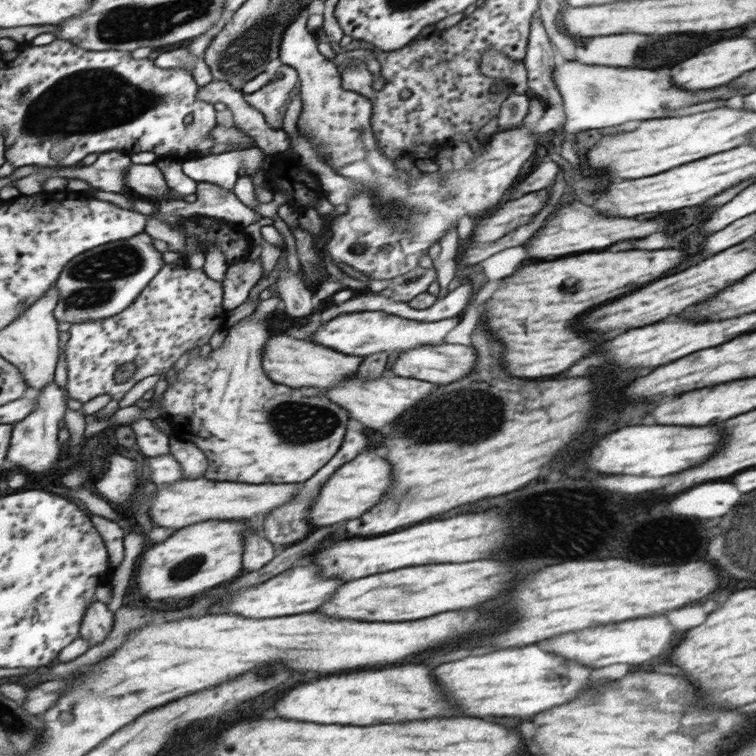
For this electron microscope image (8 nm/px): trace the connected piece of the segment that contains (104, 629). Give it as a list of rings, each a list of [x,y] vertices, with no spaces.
[[[94,601],[86,611],[81,636],[90,642],[90,647],[104,644],[106,638],[114,630],[114,614],[110,612],[106,602]]]

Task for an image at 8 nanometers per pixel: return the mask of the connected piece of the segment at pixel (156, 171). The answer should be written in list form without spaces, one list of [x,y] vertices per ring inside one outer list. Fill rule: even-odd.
[[[134,164],[126,181],[130,188],[144,195],[145,199],[156,203],[172,200],[170,192],[174,188],[170,186],[166,175],[157,164]]]

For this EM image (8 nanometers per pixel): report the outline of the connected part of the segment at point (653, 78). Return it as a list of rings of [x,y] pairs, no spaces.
[[[576,59],[555,66],[552,78],[564,100],[563,108],[566,118],[568,118],[566,132],[606,128],[606,126],[616,126],[616,124],[622,124],[628,120],[662,118],[664,106],[670,106],[672,110],[676,110],[682,106],[692,106],[692,104],[720,100],[720,98],[726,100],[726,98],[736,96],[734,90],[728,90],[728,88],[692,94],[692,92],[678,90],[676,86],[672,86],[668,76],[660,76],[650,70],[596,66],[596,64],[578,62]]]

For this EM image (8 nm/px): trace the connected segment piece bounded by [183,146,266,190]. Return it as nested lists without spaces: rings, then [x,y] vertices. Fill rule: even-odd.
[[[254,146],[185,160],[183,166],[185,173],[194,180],[216,183],[222,188],[234,190],[238,172],[244,170],[246,175],[259,172],[265,156],[260,147]]]

